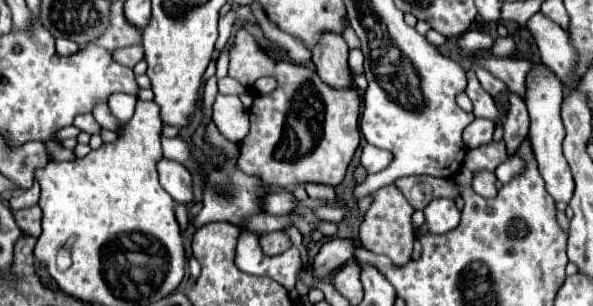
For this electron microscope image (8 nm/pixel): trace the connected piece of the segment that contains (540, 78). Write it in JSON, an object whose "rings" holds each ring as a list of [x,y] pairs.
{"rings":[[[544,64],[532,66],[526,76],[526,106],[530,112],[530,142],[532,150],[540,168],[540,174],[546,182],[548,194],[556,202],[570,202],[574,192],[574,180],[570,174],[570,166],[562,154],[562,140],[564,140],[564,126],[560,118],[560,100],[562,100],[562,82],[546,68]]]}

